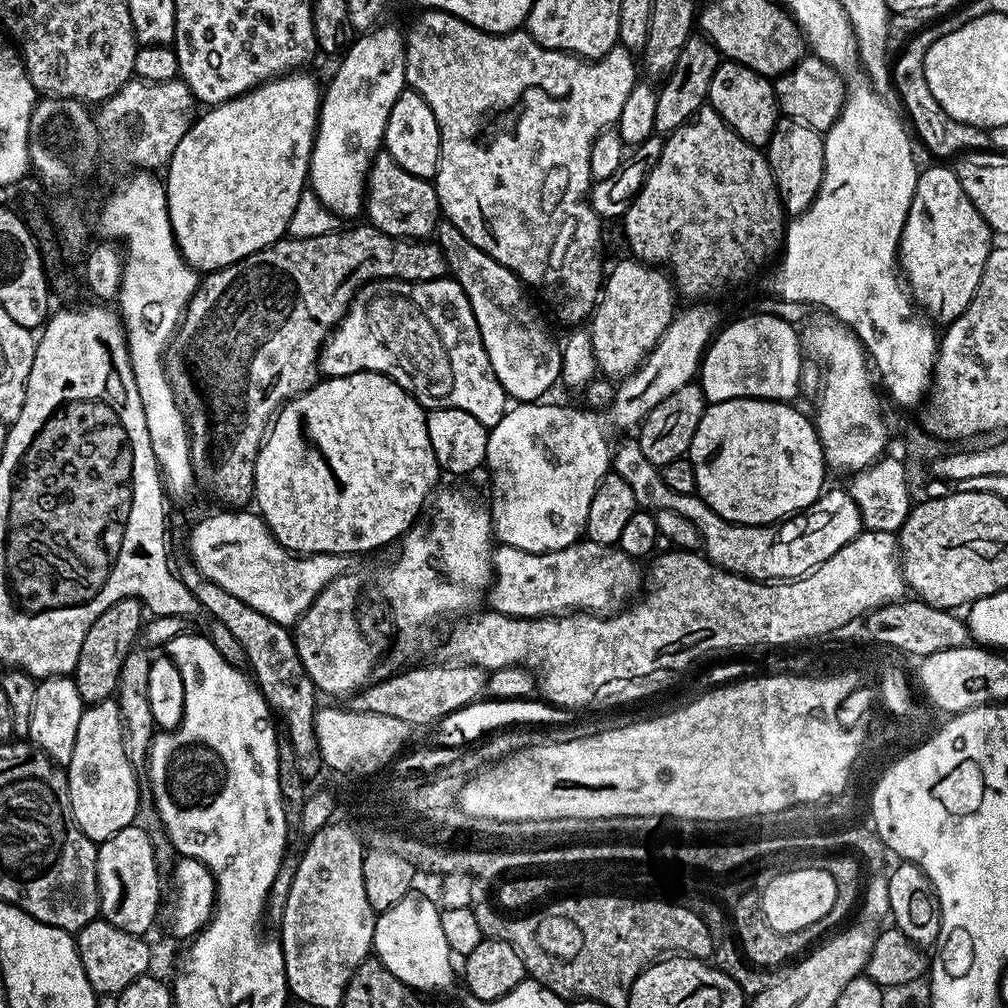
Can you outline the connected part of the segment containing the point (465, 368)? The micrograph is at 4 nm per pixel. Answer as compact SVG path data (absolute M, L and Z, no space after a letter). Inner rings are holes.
M455 278L368 281L358 289L348 311L333 328L331 336L324 341L318 368L325 377L380 372L407 388L408 393L425 409L466 410L474 414L474 418L478 418L478 422L482 422L482 426L487 429L493 428L506 411L506 397L490 366L490 358L486 358L482 334L478 334L478 322L474 318L474 310L470 310L470 298L466 298Z

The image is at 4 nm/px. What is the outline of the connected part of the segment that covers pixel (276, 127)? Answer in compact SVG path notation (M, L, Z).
M297 70L275 80L266 80L256 88L243 92L241 96L236 96L233 100L209 107L205 111L208 112L205 116L197 115L193 119L192 124L182 138L182 142L178 142L174 154L168 159L166 165L166 173L168 172L168 176L166 175L166 187L168 190L170 226L182 258L190 267L196 269L197 273L207 274L230 266L258 250L270 247L275 240L281 239L287 233L290 214L294 214L294 206L298 202L298 198L306 191L312 145L316 143L316 122L320 118L322 88L321 85L316 85L314 77L307 76L306 73L307 71Z

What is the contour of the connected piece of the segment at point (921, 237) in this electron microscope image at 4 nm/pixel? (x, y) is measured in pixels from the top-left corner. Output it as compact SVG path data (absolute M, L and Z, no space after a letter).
M936 162L933 168L917 175L914 198L900 235L898 268L913 301L921 309L929 308L924 309L929 313L936 312L943 322L951 322L970 306L978 290L986 258L994 247L994 233L978 214L974 202L966 198L955 171L940 164L943 163Z

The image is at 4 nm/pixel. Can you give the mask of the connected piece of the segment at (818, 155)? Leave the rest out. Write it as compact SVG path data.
M777 119L776 129L772 131L772 137L766 145L766 155L772 177L776 179L776 191L780 194L780 202L785 213L795 214L807 210L810 202L816 197L822 180L823 135L803 124L801 120Z

